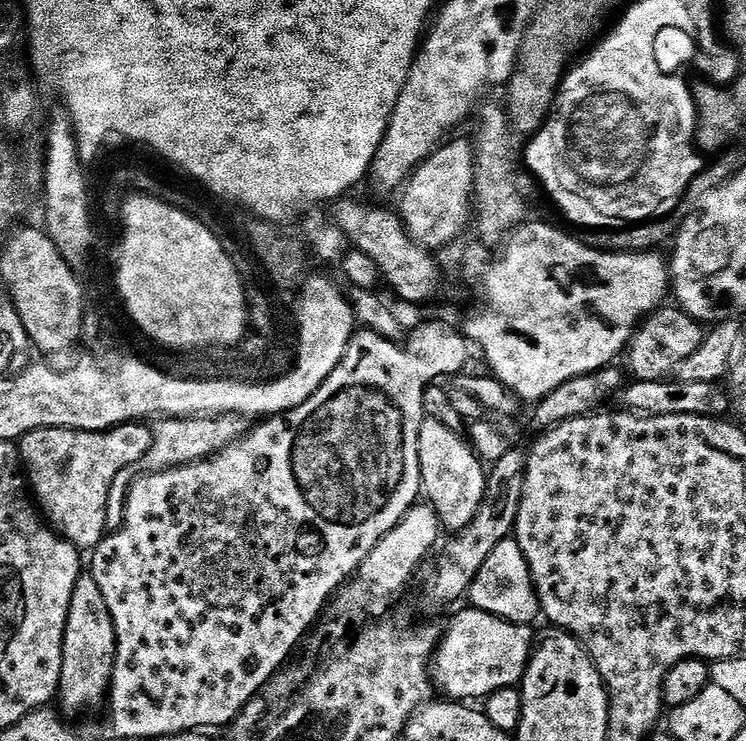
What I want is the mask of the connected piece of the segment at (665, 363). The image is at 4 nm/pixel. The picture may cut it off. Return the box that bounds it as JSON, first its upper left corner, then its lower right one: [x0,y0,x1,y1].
[624,306,706,381]

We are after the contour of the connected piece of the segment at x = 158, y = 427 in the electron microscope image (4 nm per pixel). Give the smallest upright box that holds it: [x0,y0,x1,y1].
[146,414,249,472]

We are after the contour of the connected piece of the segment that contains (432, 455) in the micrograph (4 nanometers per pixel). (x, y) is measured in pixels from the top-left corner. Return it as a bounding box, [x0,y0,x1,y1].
[418,418,487,533]

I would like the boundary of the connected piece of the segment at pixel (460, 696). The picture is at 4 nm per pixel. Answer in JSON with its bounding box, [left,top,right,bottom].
[430,607,534,702]

